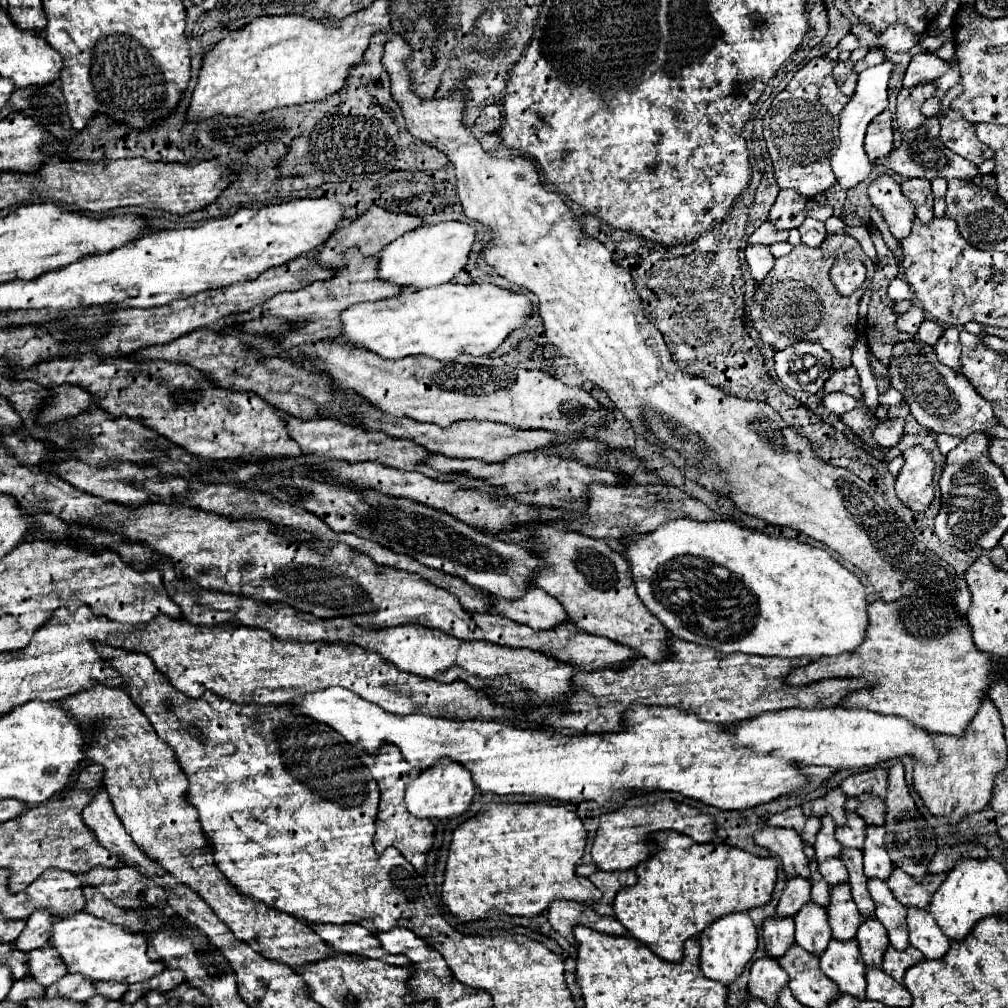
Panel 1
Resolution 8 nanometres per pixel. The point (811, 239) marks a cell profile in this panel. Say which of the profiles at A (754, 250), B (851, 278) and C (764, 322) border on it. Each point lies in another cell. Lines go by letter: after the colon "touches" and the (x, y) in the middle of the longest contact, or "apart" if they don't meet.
A: apart
B: apart
C: touches (814, 247)

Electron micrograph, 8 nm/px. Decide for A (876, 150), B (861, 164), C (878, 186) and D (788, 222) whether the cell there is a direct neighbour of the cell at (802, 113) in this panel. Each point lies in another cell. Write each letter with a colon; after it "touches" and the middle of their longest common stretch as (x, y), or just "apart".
A: apart
B: touches (838, 142)
C: apart
D: touches (798, 191)

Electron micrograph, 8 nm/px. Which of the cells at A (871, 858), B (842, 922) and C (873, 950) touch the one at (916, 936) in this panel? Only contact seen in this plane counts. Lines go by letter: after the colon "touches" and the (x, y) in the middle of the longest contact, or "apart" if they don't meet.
A: apart
B: apart
C: apart

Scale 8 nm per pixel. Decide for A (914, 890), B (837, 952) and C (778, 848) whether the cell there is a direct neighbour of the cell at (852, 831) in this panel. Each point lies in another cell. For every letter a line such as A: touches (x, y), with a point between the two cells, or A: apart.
A: apart
B: apart
C: apart

